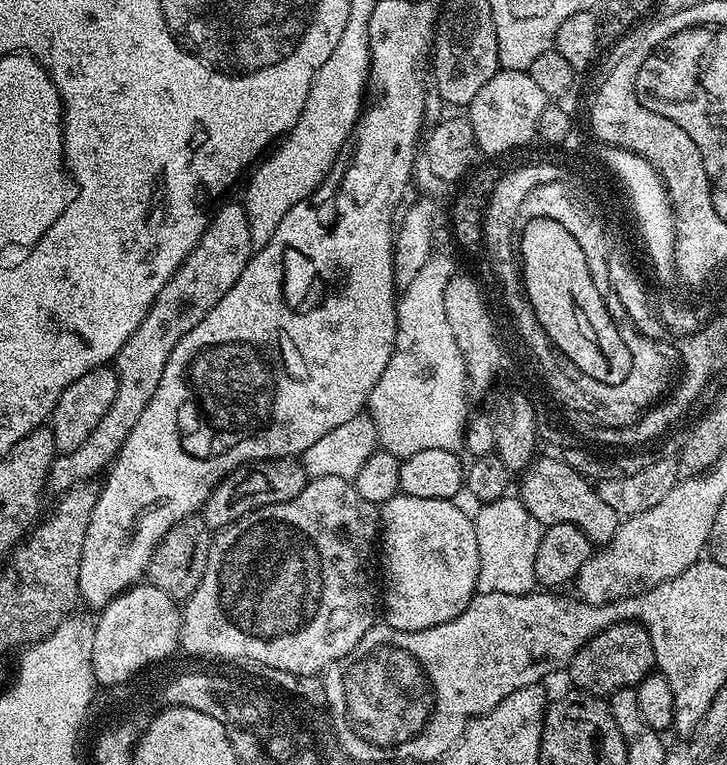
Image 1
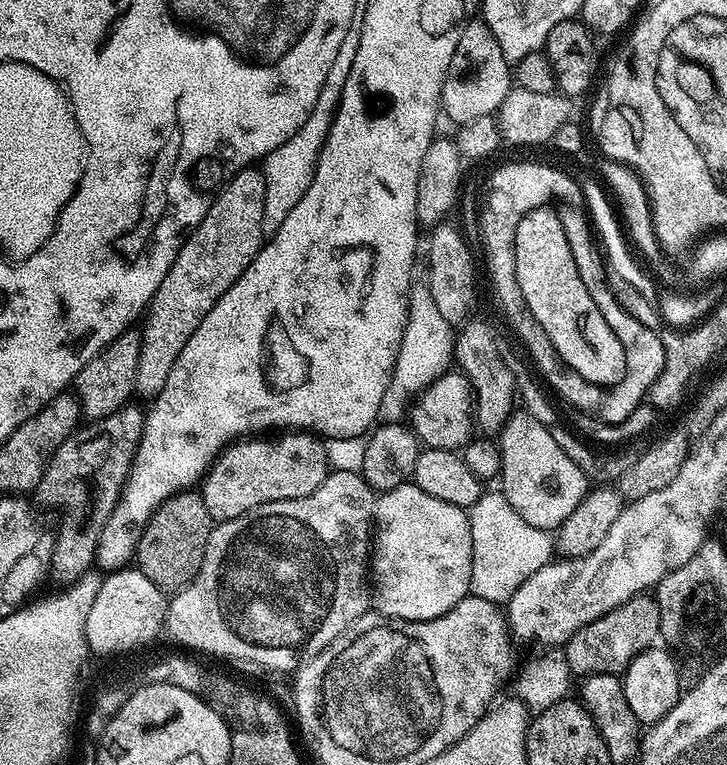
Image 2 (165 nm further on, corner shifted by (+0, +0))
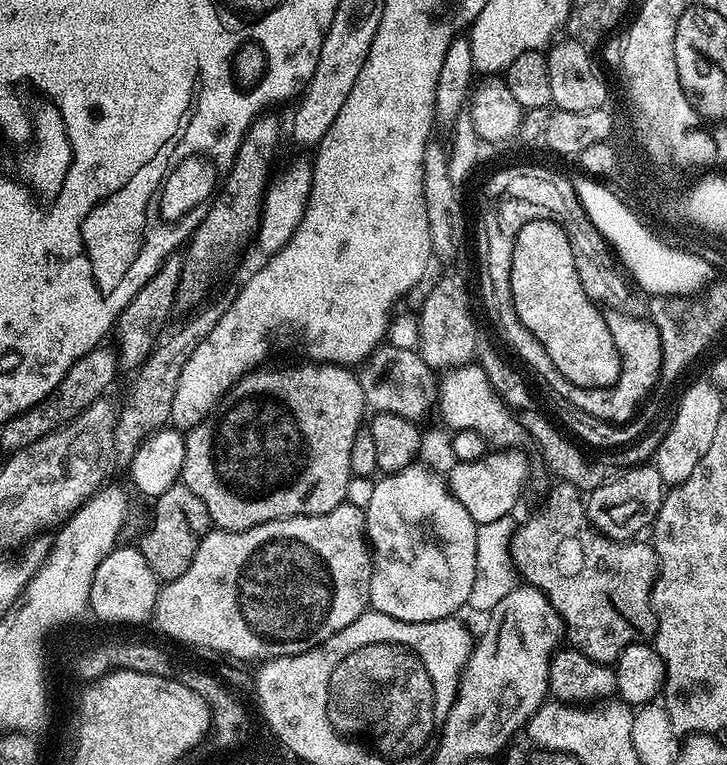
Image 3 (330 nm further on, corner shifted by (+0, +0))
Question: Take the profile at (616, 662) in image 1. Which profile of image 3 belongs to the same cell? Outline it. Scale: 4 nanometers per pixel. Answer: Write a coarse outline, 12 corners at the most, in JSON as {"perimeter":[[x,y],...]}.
{"perimeter":[[556,482],[512,535],[512,562],[612,666],[655,637],[651,543],[592,527]]}

